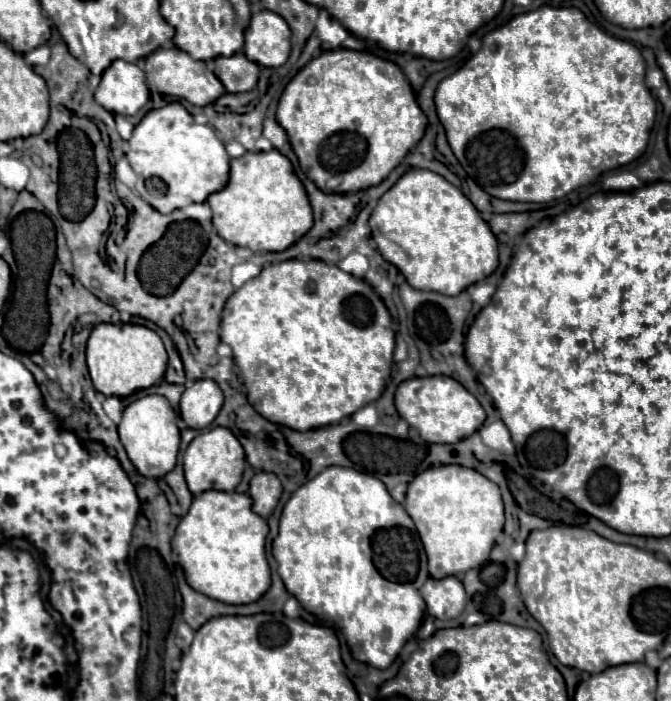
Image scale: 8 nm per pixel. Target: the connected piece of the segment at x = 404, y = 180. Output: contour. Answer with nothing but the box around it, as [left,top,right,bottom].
[369,169,499,295]

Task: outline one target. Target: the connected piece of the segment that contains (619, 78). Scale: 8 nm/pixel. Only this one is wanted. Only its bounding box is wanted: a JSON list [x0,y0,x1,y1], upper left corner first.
[434,5,655,203]

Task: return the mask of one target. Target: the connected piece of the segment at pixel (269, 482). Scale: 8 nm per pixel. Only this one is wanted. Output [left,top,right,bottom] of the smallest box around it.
[249,473,283,517]

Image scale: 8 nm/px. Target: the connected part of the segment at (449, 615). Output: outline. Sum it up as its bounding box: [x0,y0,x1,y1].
[421,577,467,619]

